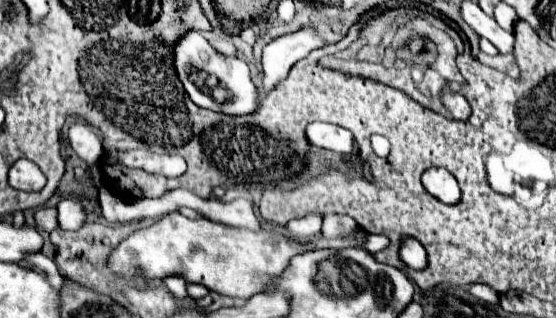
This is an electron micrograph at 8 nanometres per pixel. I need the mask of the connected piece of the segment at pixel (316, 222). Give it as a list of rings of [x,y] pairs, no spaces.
[[[310,212],[308,216],[304,216],[302,220],[292,220],[288,224],[288,230],[290,230],[290,238],[294,240],[300,240],[300,242],[308,242],[308,240],[314,240],[320,236],[320,230],[322,230],[322,214],[318,212]]]

